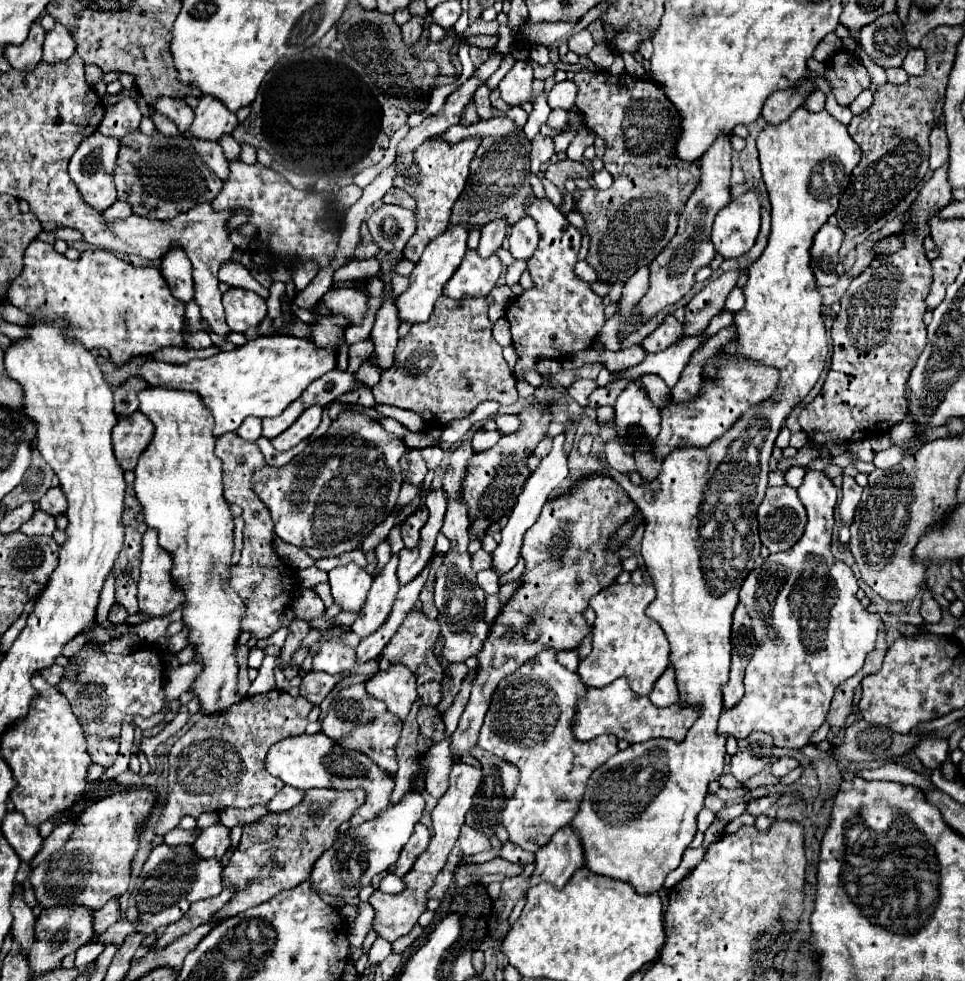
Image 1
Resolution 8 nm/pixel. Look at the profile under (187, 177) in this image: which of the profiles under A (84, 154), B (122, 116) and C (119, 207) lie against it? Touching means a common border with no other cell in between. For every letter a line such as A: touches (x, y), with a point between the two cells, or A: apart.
A: touches (115, 168)
B: touches (128, 133)
C: touches (128, 204)

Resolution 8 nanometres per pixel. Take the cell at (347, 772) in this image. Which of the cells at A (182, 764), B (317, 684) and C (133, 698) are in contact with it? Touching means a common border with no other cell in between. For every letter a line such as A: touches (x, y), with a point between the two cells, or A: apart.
A: touches (267, 754)
B: apart
C: apart

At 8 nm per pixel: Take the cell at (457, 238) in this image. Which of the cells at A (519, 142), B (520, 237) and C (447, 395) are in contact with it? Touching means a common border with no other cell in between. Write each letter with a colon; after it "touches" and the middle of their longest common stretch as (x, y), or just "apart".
A: touches (459, 224)
B: apart
C: touches (431, 313)

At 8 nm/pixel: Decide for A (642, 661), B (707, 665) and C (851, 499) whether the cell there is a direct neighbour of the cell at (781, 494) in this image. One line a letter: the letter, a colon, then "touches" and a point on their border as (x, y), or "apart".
A: apart
B: touches (757, 518)
C: apart

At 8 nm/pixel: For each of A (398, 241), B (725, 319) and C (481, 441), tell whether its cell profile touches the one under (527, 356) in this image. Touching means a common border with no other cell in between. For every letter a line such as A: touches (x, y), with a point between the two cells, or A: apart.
A: apart
B: apart
C: apart

